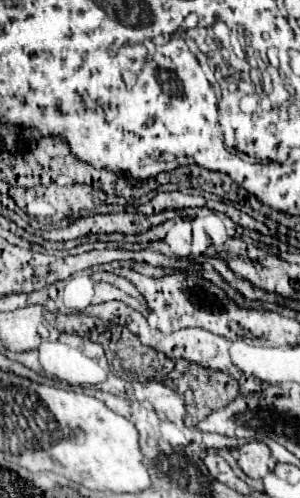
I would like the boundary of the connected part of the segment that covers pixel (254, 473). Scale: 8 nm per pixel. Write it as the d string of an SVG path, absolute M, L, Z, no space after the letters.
M250 441L250 443L242 445L238 451L240 451L238 465L248 477L262 479L270 471L270 467L268 467L268 463L270 463L270 449L266 447L266 443Z

